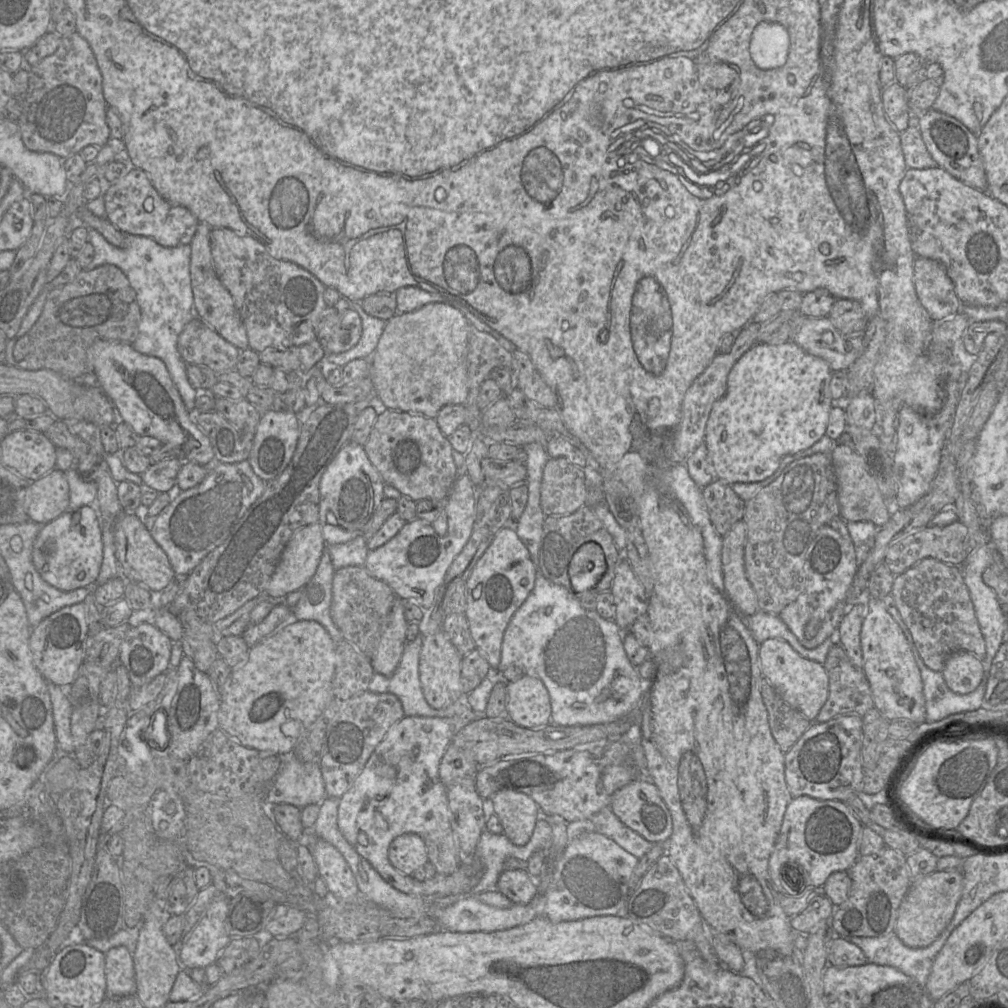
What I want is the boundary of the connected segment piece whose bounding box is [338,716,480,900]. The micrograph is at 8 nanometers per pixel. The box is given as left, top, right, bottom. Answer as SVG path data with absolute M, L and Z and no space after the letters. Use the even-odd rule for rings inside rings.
M404 716L388 730L383 740L377 745L352 787L340 798L338 806L339 830L358 854L365 858L395 889L405 894L420 896L425 900L467 893L480 880L480 863L474 857L471 865L460 864L452 874L436 873L433 878L425 881L417 881L412 876L402 874L393 867L388 857L391 842L402 834L414 833L424 837L432 833L451 832L447 788L440 780L439 766L455 733L455 725L450 718ZM375 813L380 813L387 822L387 830L381 830L375 826ZM360 831L368 837L367 846L358 842Z

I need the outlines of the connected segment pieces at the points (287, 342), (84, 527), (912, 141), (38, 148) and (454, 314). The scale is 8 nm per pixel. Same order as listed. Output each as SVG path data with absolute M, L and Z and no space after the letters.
M212 228L211 229L211 255L213 259L214 268L216 273L233 297L235 307L237 308L242 321L245 325L248 337L248 346L256 352L264 351L265 349L286 350L293 346L300 346L313 341L316 338L316 325L323 310L327 307L324 301L325 286L307 270L297 266L288 261L279 260L271 256L267 249L255 238L241 235L231 229L227 228Z
M95 505L68 510L44 524L32 550L33 565L42 579L62 591L72 591L82 587L92 588L99 575L102 558L102 535Z
M911 123L907 129L900 133L900 142L907 168L923 169L937 166L915 123Z
M79 33L62 36L54 54L43 58L29 71L28 90L24 97L24 109L17 123L25 146L36 152L49 152L61 159L79 153L84 147L106 145L110 129L106 122L107 102L103 91L103 77L96 56L87 40Z
M448 302L429 303L409 313L395 314L385 325L369 360L375 394L388 410L420 412L434 418L446 405L463 404L469 393L467 352L469 320Z

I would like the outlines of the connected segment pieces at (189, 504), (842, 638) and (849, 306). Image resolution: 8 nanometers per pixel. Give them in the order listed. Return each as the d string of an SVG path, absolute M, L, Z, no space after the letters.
M248 459L236 463L214 462L204 480L185 491L177 491L169 505L146 527L166 553L176 579L190 572L230 535L252 504L262 496L266 482L252 470Z
M858 601L846 610L838 626L838 643L852 664L859 669L863 667L860 633L865 615L866 601Z
M836 299L827 316L833 326L845 336L862 335L869 318L861 305L850 299Z

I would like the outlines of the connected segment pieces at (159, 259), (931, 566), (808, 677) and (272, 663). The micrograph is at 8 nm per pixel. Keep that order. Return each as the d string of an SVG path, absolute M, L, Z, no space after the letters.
M88 229L88 241L93 245L94 257L86 270L92 270L104 264L115 265L127 276L130 285L136 292L137 302L141 311L141 320L138 328L138 335L131 344L132 347L145 355L160 358L166 365L171 379L177 388L185 407L191 411L195 407L195 399L198 396L197 390L189 383L186 366L178 349L178 336L187 323L198 317L194 304L194 297L190 278L190 257L191 245L181 245L176 247L164 247L153 239L145 236L126 235L126 247L118 248L110 244L97 230Z
M924 558L905 572L895 576L891 595L902 620L912 635L919 655L929 669L942 672L946 658L957 651L965 651L980 660L984 659L986 654L985 640L960 566L947 564L934 558Z
M776 638L767 639L759 645L759 660L762 676L780 698L809 721L815 721L828 698L828 675L824 666L803 658L785 640Z
M299 620L289 623L279 629L275 634L266 637L253 647L249 648L248 658L239 667L232 668L220 699L218 712L219 728L234 742L258 751L269 750L276 753L287 753L294 750L296 744L306 734L307 730L316 722L323 713L331 695L332 679L335 672L335 644L327 630L318 622L312 620Z

